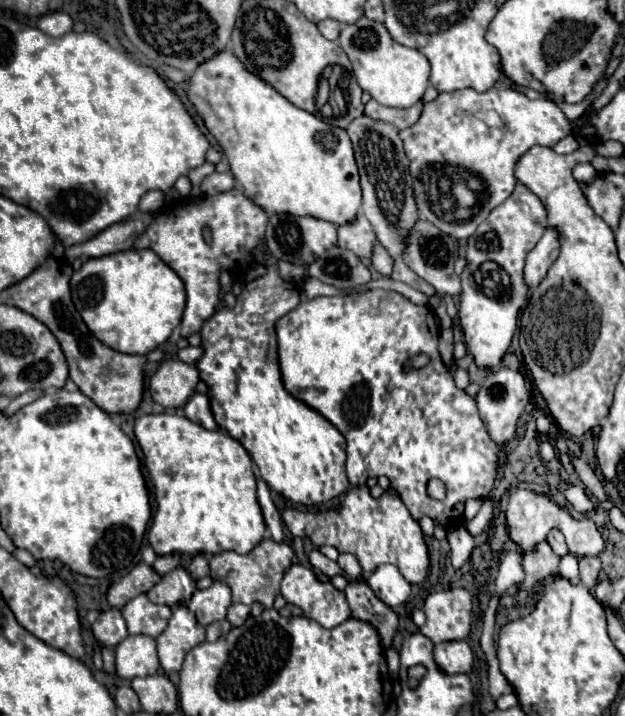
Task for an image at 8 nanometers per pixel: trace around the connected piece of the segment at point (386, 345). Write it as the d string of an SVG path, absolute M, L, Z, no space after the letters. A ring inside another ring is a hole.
M370 289L368 293L356 293L356 295L334 295L334 297L316 297L310 301L300 303L294 311L290 311L288 315L284 315L278 323L276 323L276 333L278 333L278 355L280 355L280 371L282 371L282 381L286 391L296 397L298 401L306 403L310 409L318 411L322 417L326 417L344 437L348 443L348 461L346 461L346 469L348 469L348 479L354 487L364 485L368 477L380 477L386 475L392 483L392 487L400 493L400 499L404 501L404 505L408 507L408 511L412 513L414 519L422 519L424 515L430 515L432 519L438 521L454 521L458 523L462 519L464 513L464 503L466 499L484 499L488 497L488 493L494 487L496 481L496 467L498 467L498 445L488 437L488 431L478 415L478 407L476 401L466 395L462 389L458 389L454 385L452 375L448 373L448 369L444 367L440 353L438 353L438 337L440 337L440 327L434 319L434 313L430 307L424 305L414 305L410 303L404 295L400 295L398 291L384 291L384 289ZM418 353L426 353L432 357L432 361L418 371L404 371L404 363ZM430 479L440 479L446 485L446 499L436 501L430 499L426 493L426 485Z

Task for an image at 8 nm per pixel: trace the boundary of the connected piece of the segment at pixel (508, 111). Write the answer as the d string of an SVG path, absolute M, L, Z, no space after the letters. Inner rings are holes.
M498 87L486 91L486 111L482 99L484 95L476 93L474 89L440 93L438 99L424 105L424 111L416 125L400 131L406 155L412 163L410 167L414 177L418 177L418 173L426 165L448 163L476 173L486 185L488 199L478 213L478 221L472 219L470 225L467 225L467 222L464 225L456 225L456 221L444 221L432 211L428 199L424 203L420 201L418 209L422 213L422 219L432 221L436 227L440 227L454 239L470 237L494 207L510 197L516 185L514 165L520 155L524 155L534 145L554 147L560 139L572 133L572 121L568 121L562 109L550 99L528 99L524 93ZM494 115L498 119L498 125L496 121L492 121Z

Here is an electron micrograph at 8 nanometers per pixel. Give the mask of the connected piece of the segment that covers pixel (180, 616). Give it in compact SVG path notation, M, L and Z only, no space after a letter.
M180 605L172 613L164 633L156 639L162 669L166 673L178 671L184 663L186 653L204 639L204 627L196 621L194 613L186 605Z

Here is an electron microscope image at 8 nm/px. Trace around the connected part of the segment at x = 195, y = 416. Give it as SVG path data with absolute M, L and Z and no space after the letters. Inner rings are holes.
M194 393L194 395L188 399L188 403L184 405L184 415L186 415L190 421L194 421L194 423L198 423L198 425L202 425L202 427L206 427L206 429L212 429L212 431L220 429L218 423L214 421L212 411L210 411L208 395Z

